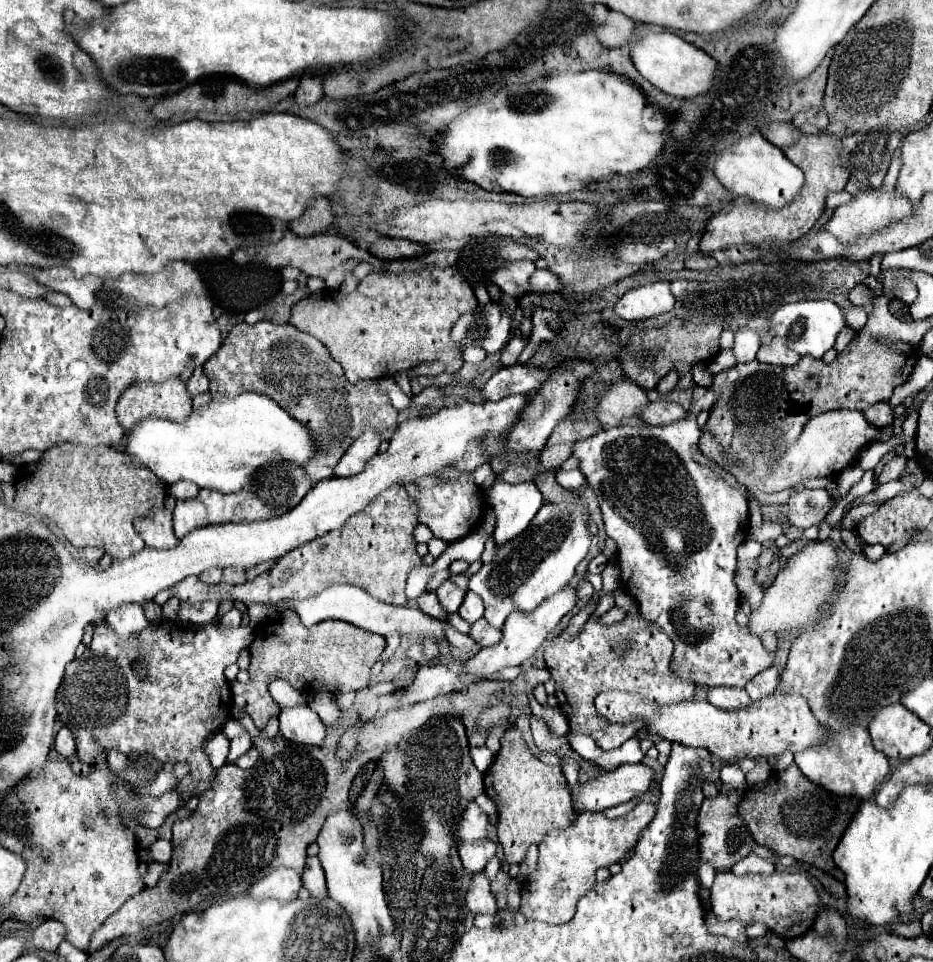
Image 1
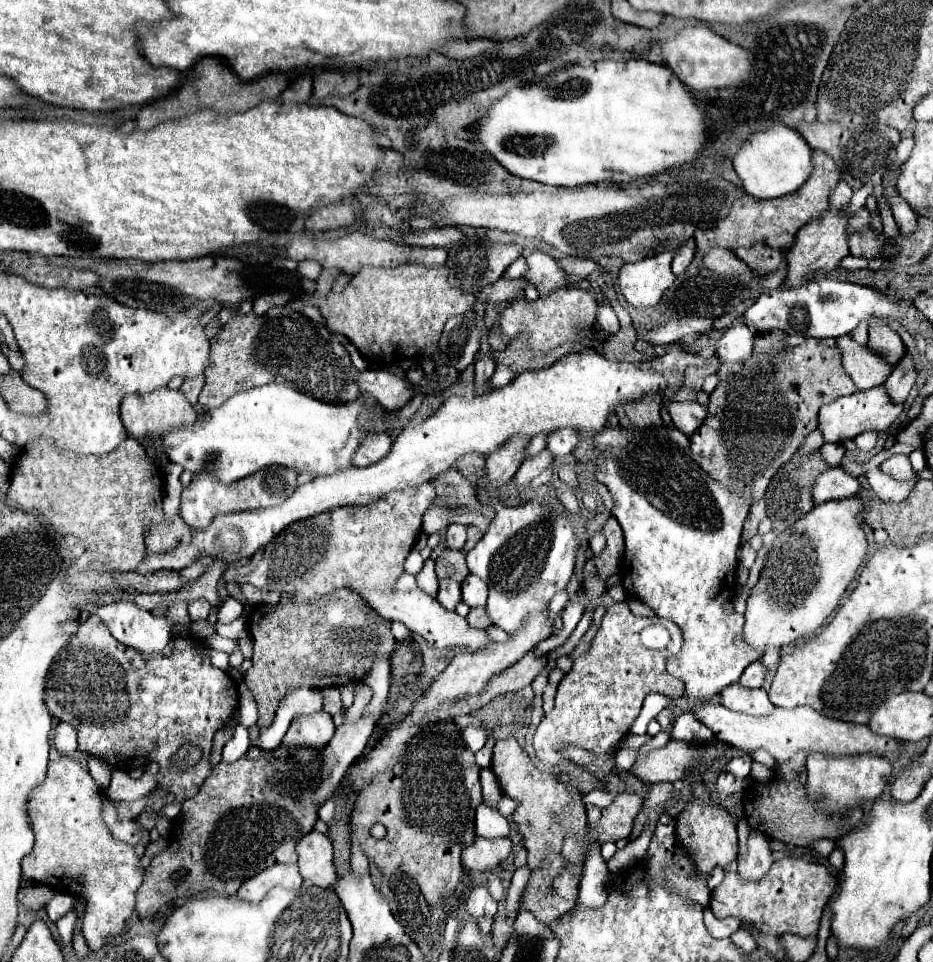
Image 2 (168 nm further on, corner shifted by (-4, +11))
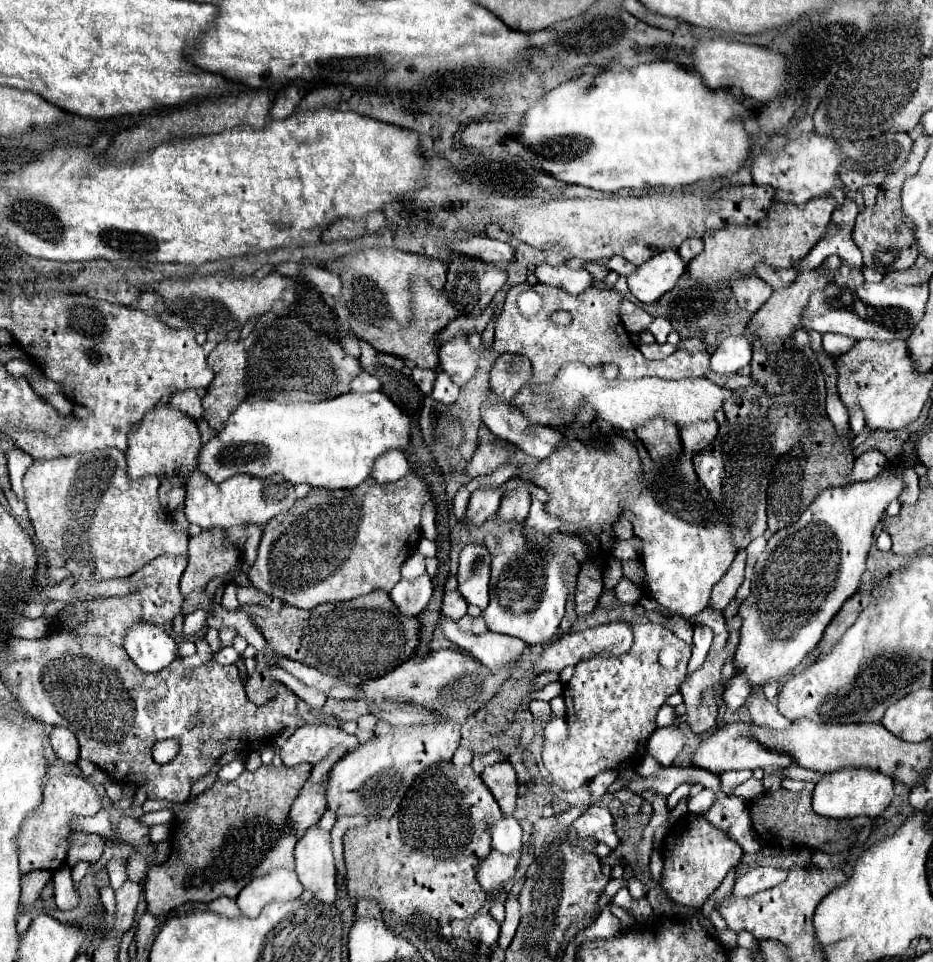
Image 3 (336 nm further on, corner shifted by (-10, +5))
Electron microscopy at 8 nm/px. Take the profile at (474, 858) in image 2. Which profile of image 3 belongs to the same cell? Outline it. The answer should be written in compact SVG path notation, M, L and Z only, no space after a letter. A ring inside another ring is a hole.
M492 851L478 867L478 883L486 893L502 889L516 873L520 861L520 853L502 855L500 851Z

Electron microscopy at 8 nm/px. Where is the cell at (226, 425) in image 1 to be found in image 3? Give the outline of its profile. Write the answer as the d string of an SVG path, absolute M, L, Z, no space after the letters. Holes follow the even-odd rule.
M344 393L334 399L318 403L278 403L270 399L248 397L226 421L224 431L210 439L198 455L198 469L214 483L226 481L238 473L254 477L282 475L292 483L308 483L310 487L344 489L356 487L372 473L374 461L390 449L406 449L410 443L410 419L404 415L388 395L374 393Z

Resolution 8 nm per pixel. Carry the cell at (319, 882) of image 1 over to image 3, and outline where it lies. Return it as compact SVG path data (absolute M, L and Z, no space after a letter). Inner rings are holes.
M318 825L310 827L306 835L296 843L296 873L304 889L312 891L324 905L334 905L336 900L336 867L330 833Z

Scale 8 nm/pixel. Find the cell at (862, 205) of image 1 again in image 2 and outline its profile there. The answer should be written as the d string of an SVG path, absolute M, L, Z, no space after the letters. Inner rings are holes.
M830 207L828 211L824 211L816 221L810 221L808 225L804 225L794 241L794 247L788 253L788 281L786 287L798 287L800 281L804 279L804 275L810 275L818 269L824 271L832 271L840 265L840 261L850 255L850 247L848 247L848 233L850 233L850 217L846 207Z

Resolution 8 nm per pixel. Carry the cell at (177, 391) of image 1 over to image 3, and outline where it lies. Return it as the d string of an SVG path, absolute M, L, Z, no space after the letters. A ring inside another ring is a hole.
M158 405L144 415L138 429L130 431L130 441L126 449L128 477L138 479L148 475L154 477L164 475L168 479L176 479L184 483L196 469L198 451L200 451L200 433L194 419L168 405Z

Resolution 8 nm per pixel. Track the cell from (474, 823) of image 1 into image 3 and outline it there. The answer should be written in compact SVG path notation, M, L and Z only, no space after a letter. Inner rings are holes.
M510 815L502 817L500 823L490 827L490 833L492 833L492 847L498 849L500 853L514 853L522 849L522 829L514 817Z

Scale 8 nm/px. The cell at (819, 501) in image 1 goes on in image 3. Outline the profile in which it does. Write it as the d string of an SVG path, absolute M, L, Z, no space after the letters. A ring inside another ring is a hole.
M870 449L870 451L864 451L856 463L854 463L854 471L850 475L850 479L846 481L846 485L854 483L854 481L870 481L874 479L886 465L886 457L882 451L878 449Z

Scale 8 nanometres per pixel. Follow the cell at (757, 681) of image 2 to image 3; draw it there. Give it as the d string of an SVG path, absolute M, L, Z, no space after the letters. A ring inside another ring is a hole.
M734 675L728 683L726 683L726 689L722 693L722 699L724 699L724 705L730 709L730 711L736 711L738 707L744 705L746 697L752 693L750 689L750 683L744 675Z

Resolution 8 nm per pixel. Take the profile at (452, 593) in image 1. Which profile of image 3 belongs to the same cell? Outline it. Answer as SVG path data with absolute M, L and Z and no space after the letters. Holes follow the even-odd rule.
M458 591L444 595L444 603L442 603L442 615L444 617L458 621L460 617L466 615L466 609L468 609L468 603L464 601L464 597Z

